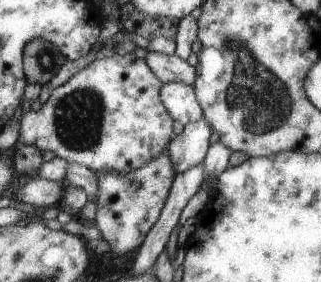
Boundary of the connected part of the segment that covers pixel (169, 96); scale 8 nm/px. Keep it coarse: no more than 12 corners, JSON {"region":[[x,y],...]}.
{"region":[[164,83],[161,101],[186,126],[204,116],[196,87]]}

